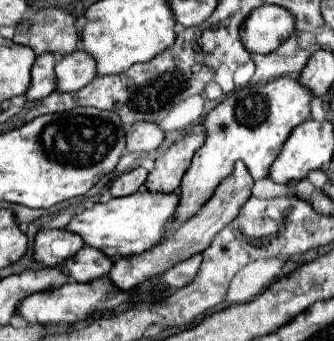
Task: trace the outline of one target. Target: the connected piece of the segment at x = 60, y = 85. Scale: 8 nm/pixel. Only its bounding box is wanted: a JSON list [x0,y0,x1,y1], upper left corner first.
[55,51,97,93]

